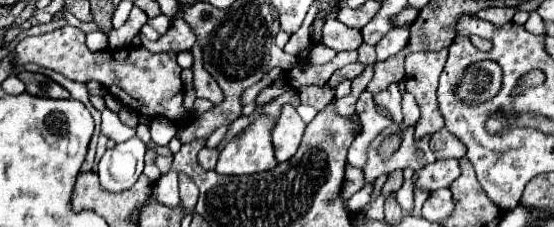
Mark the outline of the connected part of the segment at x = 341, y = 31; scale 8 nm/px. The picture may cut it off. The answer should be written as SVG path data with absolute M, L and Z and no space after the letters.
M336 18L328 19L322 28L322 42L335 51L356 50L361 43L361 31L343 25Z

